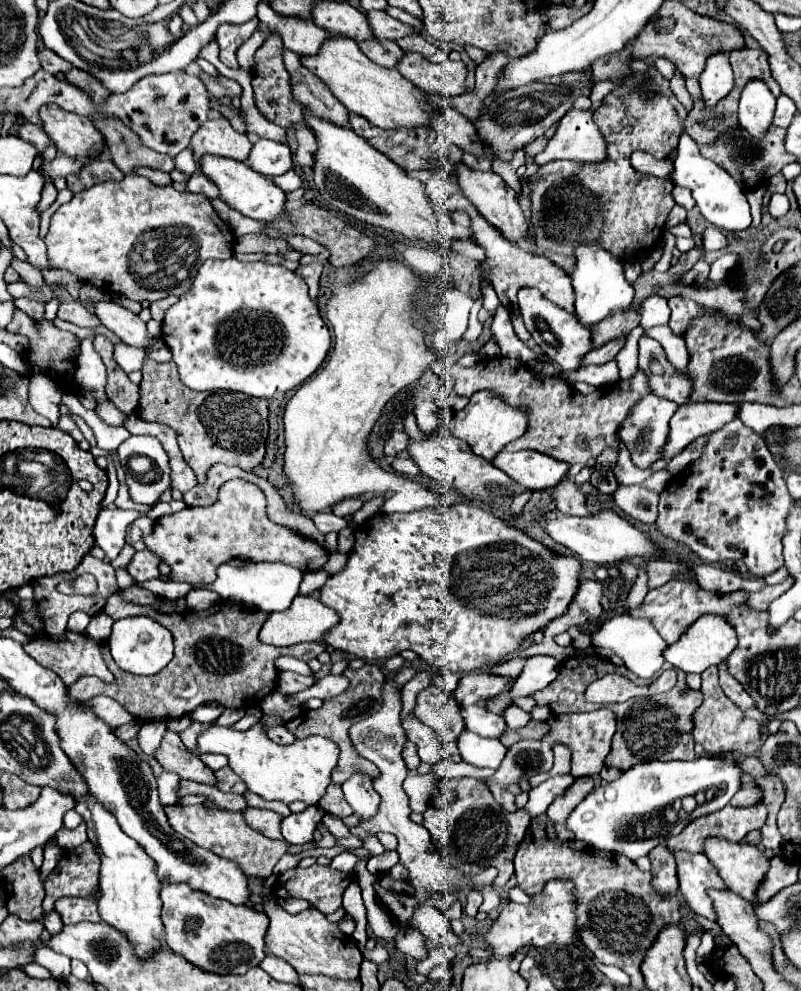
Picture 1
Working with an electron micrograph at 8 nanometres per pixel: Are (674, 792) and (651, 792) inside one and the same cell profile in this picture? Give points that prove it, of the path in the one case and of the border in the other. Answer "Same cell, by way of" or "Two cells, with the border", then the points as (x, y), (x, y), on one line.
Same cell, by way of (660, 797)

